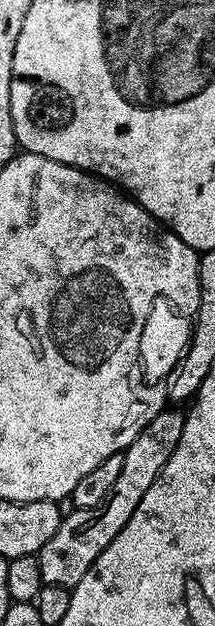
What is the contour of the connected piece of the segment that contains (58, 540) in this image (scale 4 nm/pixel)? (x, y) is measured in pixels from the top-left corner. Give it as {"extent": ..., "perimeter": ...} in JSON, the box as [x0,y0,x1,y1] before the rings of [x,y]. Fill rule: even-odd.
{"extent":[37,408,186,587],"perimeter":[[[166,408],[158,412],[155,420],[131,440],[131,444],[123,451],[123,472],[115,479],[115,488],[107,492],[107,496],[98,506],[86,510],[75,510],[71,515],[64,515],[59,524],[59,532],[47,540],[47,544],[37,555],[37,563],[41,569],[41,581],[47,586],[74,587],[87,576],[87,568],[95,564],[95,560],[123,532],[123,524],[131,520],[135,508],[139,508],[139,500],[147,493],[147,488],[155,484],[155,480],[163,472],[167,460],[171,460],[171,452],[179,444],[179,436],[183,436],[183,424],[186,411],[181,408]]]}

